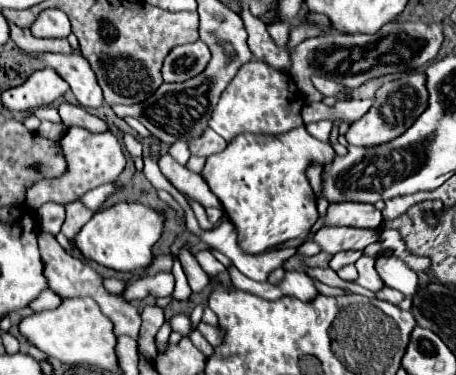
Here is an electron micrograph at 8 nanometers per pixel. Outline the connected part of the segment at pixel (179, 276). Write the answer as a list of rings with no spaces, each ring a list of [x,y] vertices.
[[[174,257],[174,267],[172,267],[172,273],[174,273],[175,287],[173,297],[178,301],[186,300],[192,294],[191,288],[188,284],[187,277],[183,271],[178,257]]]

